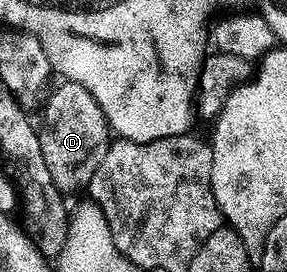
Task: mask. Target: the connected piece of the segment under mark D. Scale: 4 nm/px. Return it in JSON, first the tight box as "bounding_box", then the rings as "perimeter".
{"bounding_box":[37,81,112,193],"perimeter":[[[71,81],[58,83],[54,94],[47,99],[46,110],[42,113],[42,129],[40,125],[37,135],[40,162],[42,161],[43,167],[46,168],[51,183],[62,193],[74,193],[77,189],[85,190],[89,186],[92,175],[96,171],[100,159],[104,159],[106,147],[112,140],[112,130],[106,124],[106,117],[100,111],[96,99],[92,99],[92,95],[88,95],[88,91],[84,91],[84,87]]]}

